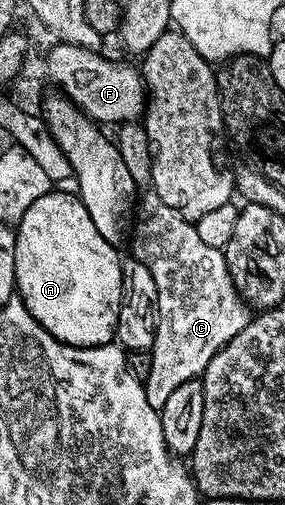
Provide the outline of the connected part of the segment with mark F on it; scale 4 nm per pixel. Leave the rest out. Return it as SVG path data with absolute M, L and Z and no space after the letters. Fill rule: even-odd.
M59 42L46 51L47 74L60 86L62 93L70 98L88 118L96 123L136 121L145 110L145 87L143 75L138 69L126 66L126 61L111 62L99 52L86 50Z

